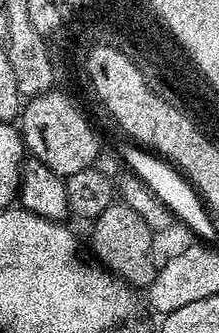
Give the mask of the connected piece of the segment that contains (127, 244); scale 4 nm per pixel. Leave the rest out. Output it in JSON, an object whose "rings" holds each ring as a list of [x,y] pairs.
{"rings":[[[116,202],[98,216],[90,225],[91,252],[102,267],[106,268],[116,280],[135,290],[150,288],[157,271],[155,260],[155,240],[151,228],[134,210],[129,210],[122,202]]]}

